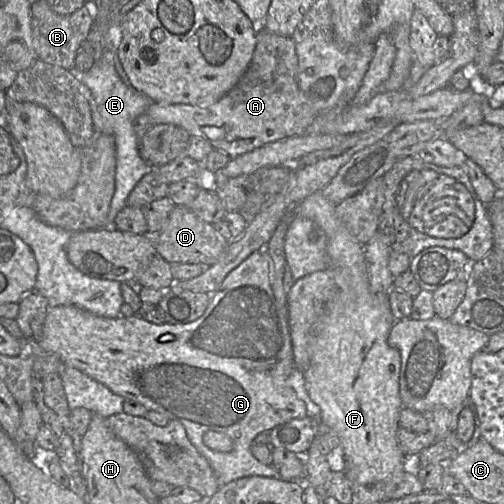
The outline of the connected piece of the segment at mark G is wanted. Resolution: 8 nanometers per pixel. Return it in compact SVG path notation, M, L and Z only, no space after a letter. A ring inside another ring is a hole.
M261 247L252 252L236 268L230 271L219 288L211 294L210 298L210 303L204 314L197 320L187 324L171 324L167 322L155 324L136 314L130 317L122 315L115 318L102 317L74 305L49 307L38 346L43 352L56 355L64 365L78 369L90 378L102 383L113 393L123 397L125 400L136 401L147 408L147 410L159 412L170 420L181 422L190 442L210 463L220 486L247 476L280 477L272 464L265 465L252 455L250 447L253 444L253 439L261 432L269 432L277 425L292 419L303 418L309 414L306 403L297 397L290 384L290 375L295 368L290 327L288 319L279 309L272 290L271 260L266 248ZM207 431L219 431L228 435L233 441L233 449L229 452L220 452L206 446L202 438Z

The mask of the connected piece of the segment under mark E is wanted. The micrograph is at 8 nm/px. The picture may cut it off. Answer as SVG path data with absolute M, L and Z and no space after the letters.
M104 50L102 57L96 60L88 71L82 72L76 68L68 70L78 81L88 87L93 96L93 123L97 133L108 134L114 138L115 142L115 192L106 222L101 228L114 228L115 217L127 206L129 194L141 178L152 168L140 156L139 137L132 125L136 117L146 112L151 101L132 86L123 83L114 67L115 54L111 53L110 50Z

